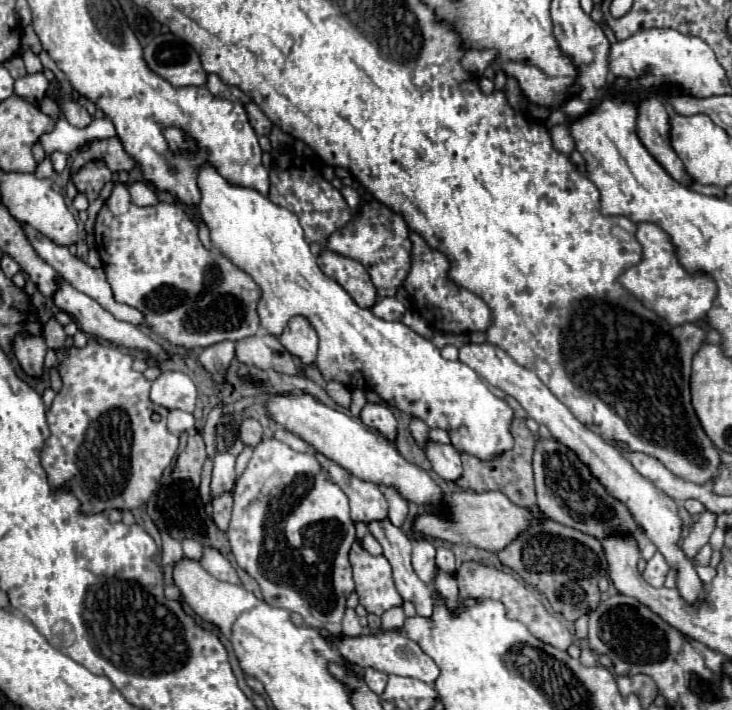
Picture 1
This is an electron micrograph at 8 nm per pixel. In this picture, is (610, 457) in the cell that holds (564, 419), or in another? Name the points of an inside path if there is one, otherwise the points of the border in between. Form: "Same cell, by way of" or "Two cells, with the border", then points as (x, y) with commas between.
Same cell, by way of (587, 438)

